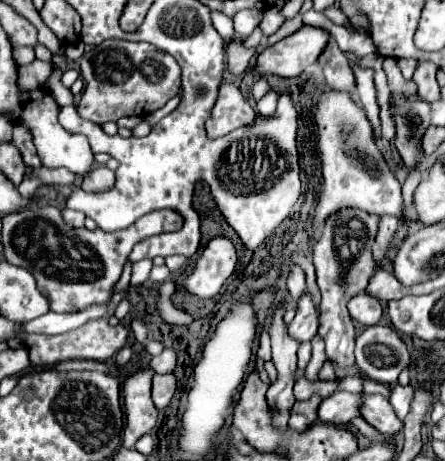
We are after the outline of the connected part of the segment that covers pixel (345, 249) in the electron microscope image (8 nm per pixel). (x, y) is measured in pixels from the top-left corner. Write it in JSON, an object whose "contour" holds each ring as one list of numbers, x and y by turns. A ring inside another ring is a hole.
{"contour":[[343,209,327,217,323,231,313,247,313,265,317,269,317,285,321,289,321,315,319,315,319,335,325,341,327,359,341,369,351,369,355,365,353,345,355,345,355,325,347,311,347,299,367,287,375,263,371,257,371,245,379,231,379,215,367,211]]}

